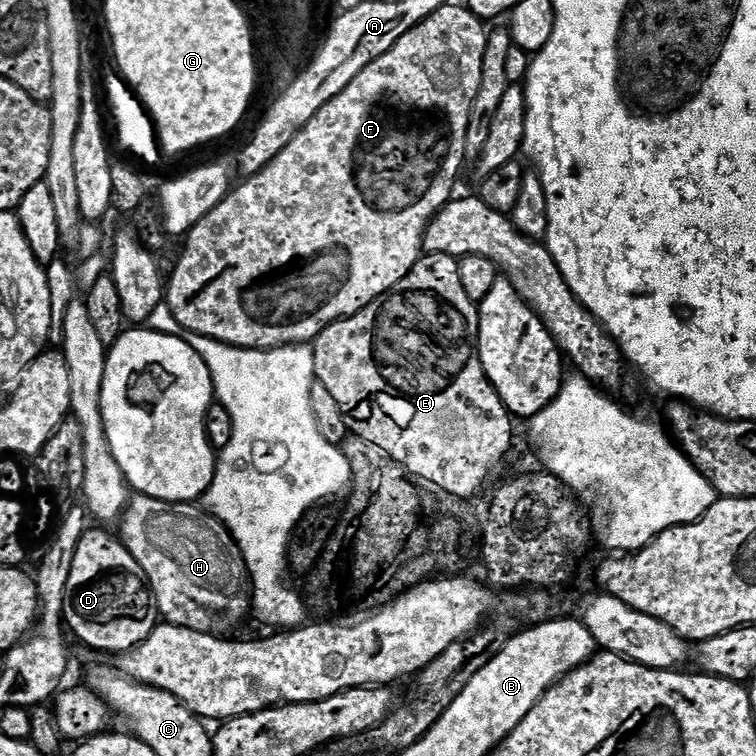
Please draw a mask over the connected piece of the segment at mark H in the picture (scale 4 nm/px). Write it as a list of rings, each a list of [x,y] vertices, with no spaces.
[[[136,494],[129,499],[118,526],[119,539],[124,541],[130,554],[134,554],[134,562],[138,562],[148,587],[152,589],[156,611],[167,623],[208,632],[215,629],[216,620],[212,617],[215,612],[224,612],[225,622],[232,624],[243,618],[244,611],[249,611],[246,587],[250,581],[248,567],[244,565],[244,555],[240,553],[240,547],[228,532],[228,527],[220,520],[215,520],[203,507],[192,502],[162,502],[158,498]]]

